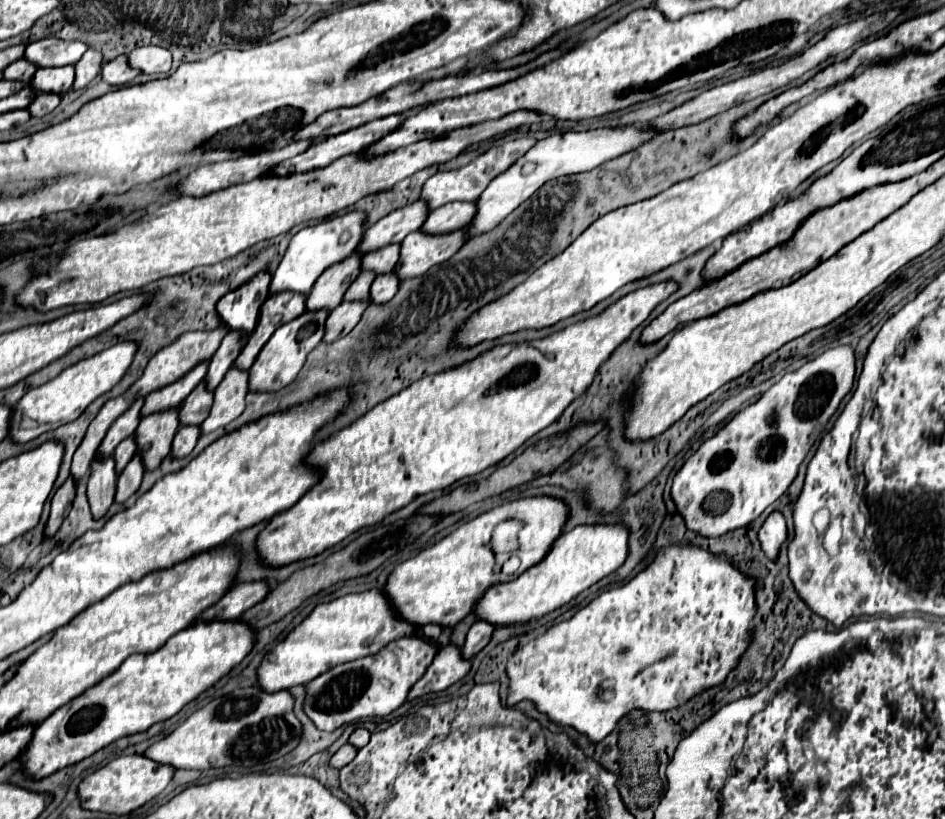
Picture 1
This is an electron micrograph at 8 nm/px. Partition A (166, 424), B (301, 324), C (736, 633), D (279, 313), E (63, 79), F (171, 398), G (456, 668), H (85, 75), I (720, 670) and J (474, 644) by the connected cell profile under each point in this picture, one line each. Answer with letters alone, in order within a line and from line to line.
A
B
C I
D
E
F
G
H
J

